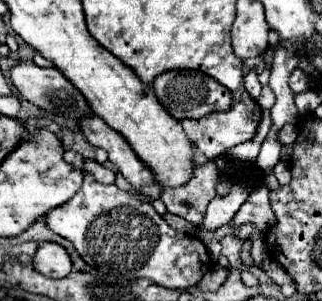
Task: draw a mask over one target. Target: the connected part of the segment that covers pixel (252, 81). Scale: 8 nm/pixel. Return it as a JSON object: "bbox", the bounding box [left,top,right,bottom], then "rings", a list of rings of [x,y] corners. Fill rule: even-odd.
{"bbox":[245,71,261,101],"rings":[[[251,71],[247,77],[245,77],[245,91],[257,101],[259,99],[259,93],[261,93],[261,83],[257,79],[257,71]]]}

